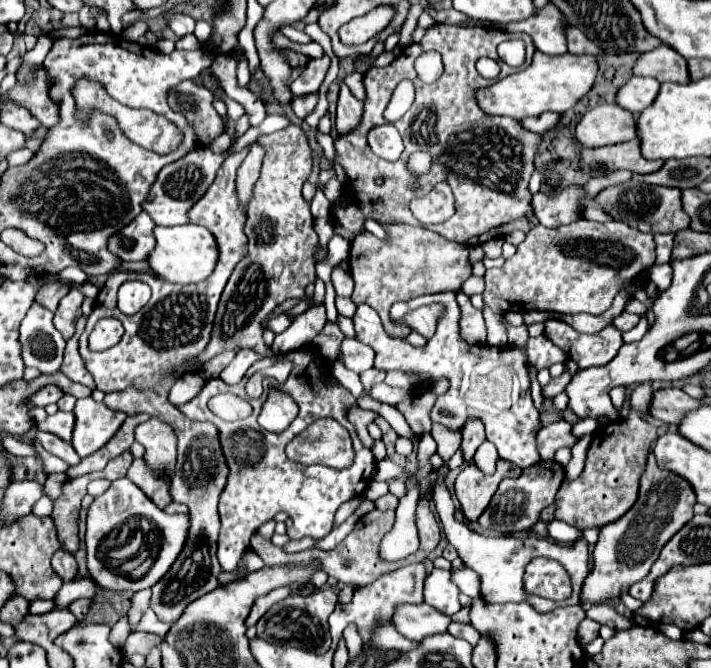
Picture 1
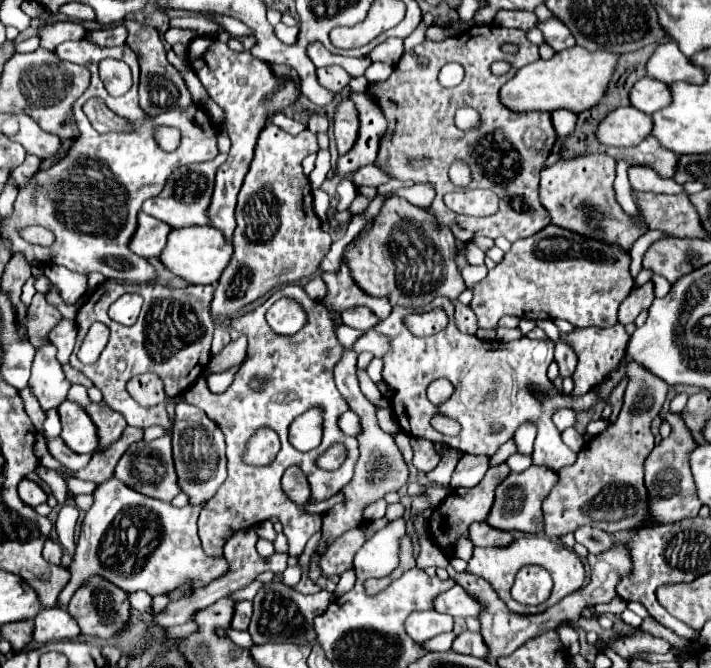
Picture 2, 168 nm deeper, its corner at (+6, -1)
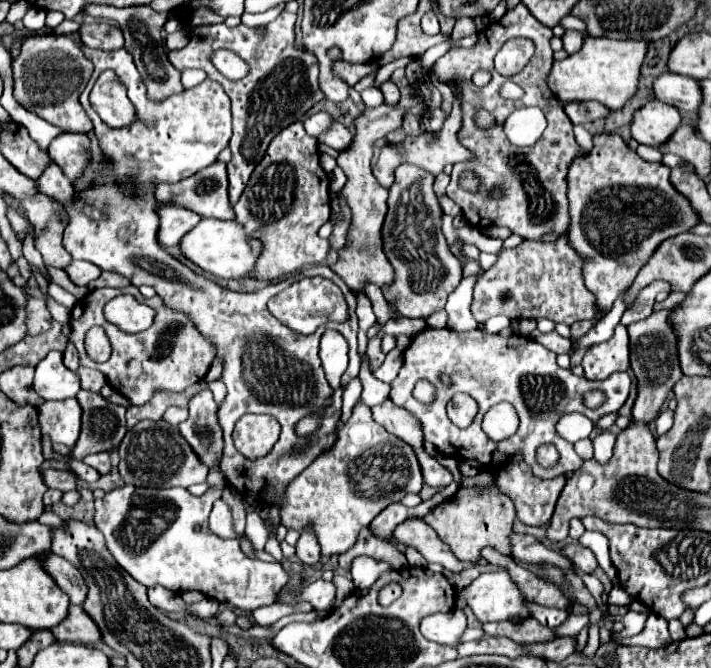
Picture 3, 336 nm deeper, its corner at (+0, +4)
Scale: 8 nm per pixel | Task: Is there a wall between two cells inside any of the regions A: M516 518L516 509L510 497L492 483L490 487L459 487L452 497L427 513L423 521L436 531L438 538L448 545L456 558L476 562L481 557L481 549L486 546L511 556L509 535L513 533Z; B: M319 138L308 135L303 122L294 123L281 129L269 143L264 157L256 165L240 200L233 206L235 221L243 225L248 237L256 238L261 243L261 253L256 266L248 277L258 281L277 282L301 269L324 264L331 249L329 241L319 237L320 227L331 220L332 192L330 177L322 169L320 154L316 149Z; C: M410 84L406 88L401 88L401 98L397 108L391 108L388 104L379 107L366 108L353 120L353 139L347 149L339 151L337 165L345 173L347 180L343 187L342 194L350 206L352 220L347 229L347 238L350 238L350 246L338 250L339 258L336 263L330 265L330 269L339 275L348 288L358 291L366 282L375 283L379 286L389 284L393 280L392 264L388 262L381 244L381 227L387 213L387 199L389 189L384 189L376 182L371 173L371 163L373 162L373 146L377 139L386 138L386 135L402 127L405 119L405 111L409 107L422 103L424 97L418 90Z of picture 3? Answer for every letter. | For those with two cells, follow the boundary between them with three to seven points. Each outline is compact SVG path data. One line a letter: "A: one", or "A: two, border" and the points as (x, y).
A: one
B: one
C: one

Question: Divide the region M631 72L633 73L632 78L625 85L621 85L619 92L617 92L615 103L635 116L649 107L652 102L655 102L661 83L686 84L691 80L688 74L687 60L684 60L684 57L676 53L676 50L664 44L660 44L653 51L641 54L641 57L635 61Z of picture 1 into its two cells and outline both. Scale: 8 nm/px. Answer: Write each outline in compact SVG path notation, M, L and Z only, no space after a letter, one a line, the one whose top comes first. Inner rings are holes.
M664 44L641 54L632 68L633 76L646 76L661 83L689 83L687 60Z
M632 76L621 85L615 103L635 116L655 102L660 91L660 82L646 76Z

